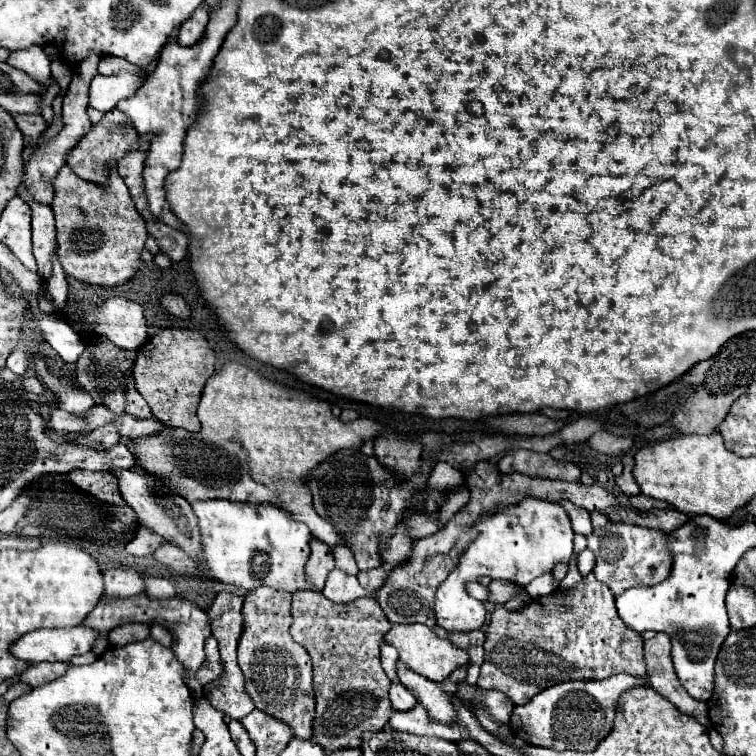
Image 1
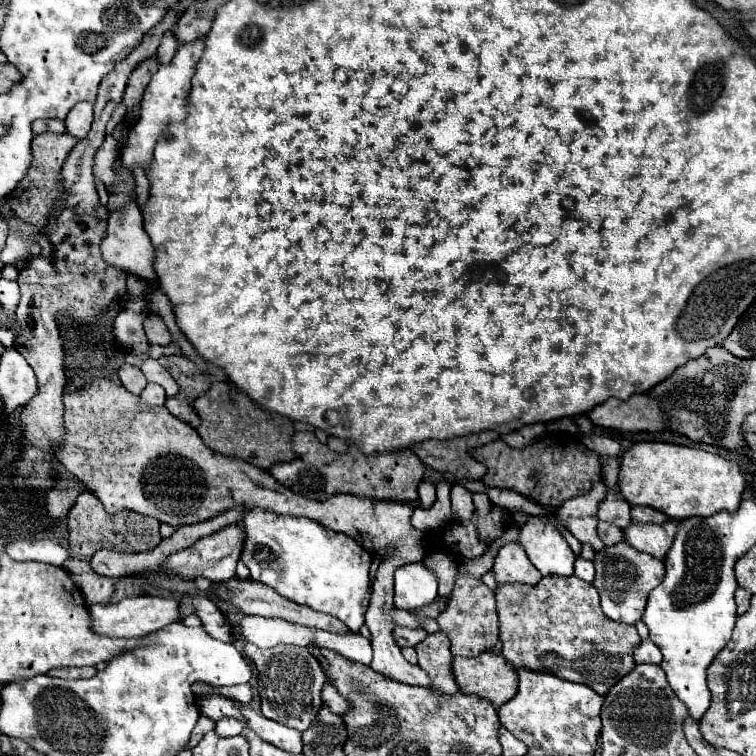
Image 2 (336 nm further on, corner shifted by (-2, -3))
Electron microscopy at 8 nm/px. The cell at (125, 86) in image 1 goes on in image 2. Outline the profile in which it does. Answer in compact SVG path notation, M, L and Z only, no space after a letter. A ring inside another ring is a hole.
M83 101L83 103L77 103L77 105L69 111L69 115L67 115L67 119L65 119L69 135L73 135L73 137L77 137L77 139L83 139L83 137L89 133L91 121L93 121L93 109L95 109L93 103Z

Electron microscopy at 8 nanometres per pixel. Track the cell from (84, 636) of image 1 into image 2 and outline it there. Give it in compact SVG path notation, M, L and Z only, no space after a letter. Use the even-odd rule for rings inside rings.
M143 595L143 597L127 597L117 603L95 603L89 607L91 617L91 631L101 637L111 639L133 639L141 637L145 633L153 633L157 629L163 629L165 625L179 619L179 603L175 597L161 597L161 595Z

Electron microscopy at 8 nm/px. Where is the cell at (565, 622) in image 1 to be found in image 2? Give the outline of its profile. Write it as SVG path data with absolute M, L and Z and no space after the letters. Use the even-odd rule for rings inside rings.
M543 577L535 587L531 585L499 585L495 591L497 611L499 611L499 639L501 655L513 669L529 669L537 673L551 673L555 677L583 683L593 687L599 695L621 681L627 673L633 671L633 651L641 643L641 637L633 625L617 625L609 621L599 607L599 593L591 583L581 581L579 577Z

